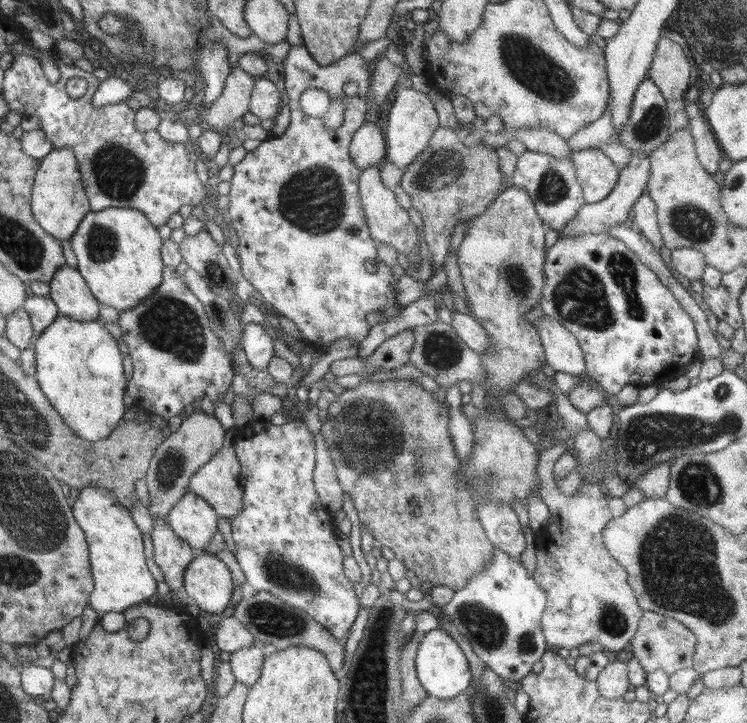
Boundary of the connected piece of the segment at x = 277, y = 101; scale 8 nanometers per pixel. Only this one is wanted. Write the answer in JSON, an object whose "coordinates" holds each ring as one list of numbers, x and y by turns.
{"coordinates":[[262,76,256,78,250,95,250,112,261,120,275,118,282,104,280,93,272,81]]}

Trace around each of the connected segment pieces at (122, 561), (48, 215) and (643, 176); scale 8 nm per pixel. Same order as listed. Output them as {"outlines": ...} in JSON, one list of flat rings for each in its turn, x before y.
{"outlines":[[[88,486,74,502,73,516,84,531,89,546,89,561,94,588,89,605,101,615,123,612,129,606,147,602,157,594,157,582,152,577,144,557,142,533,131,512,102,486]],[[42,129,24,131,21,145,28,156,39,160,30,199,36,222,58,241,70,241,80,221,91,211,75,152,70,147,54,149]],[[632,150,631,158,627,162,625,168,619,171,619,179,617,185,610,191,610,194,600,202,592,204,584,203,576,216,567,224,562,231,558,231,558,239,566,239,576,235,599,234,608,231,610,226,616,226,624,222,628,218,628,212,632,210,638,197,647,187,650,176,650,159,649,155,639,150]]]}

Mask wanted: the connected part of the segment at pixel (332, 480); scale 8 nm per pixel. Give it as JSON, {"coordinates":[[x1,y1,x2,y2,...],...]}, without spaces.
{"coordinates":[[322,430,315,436,315,470,313,482,321,504,327,507,330,512,342,510,345,494,336,477,334,461,328,453,328,445,324,441]]}

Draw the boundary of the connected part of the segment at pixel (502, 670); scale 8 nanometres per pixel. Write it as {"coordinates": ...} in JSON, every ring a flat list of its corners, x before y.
{"coordinates":[[493,546,493,557,486,570,472,576,468,584,455,591,448,604,439,606,456,630,467,640,474,654,504,680,519,682,532,670,532,665,550,648,541,627,542,613,547,605,547,594,528,576,521,561,513,559,503,550]]}

